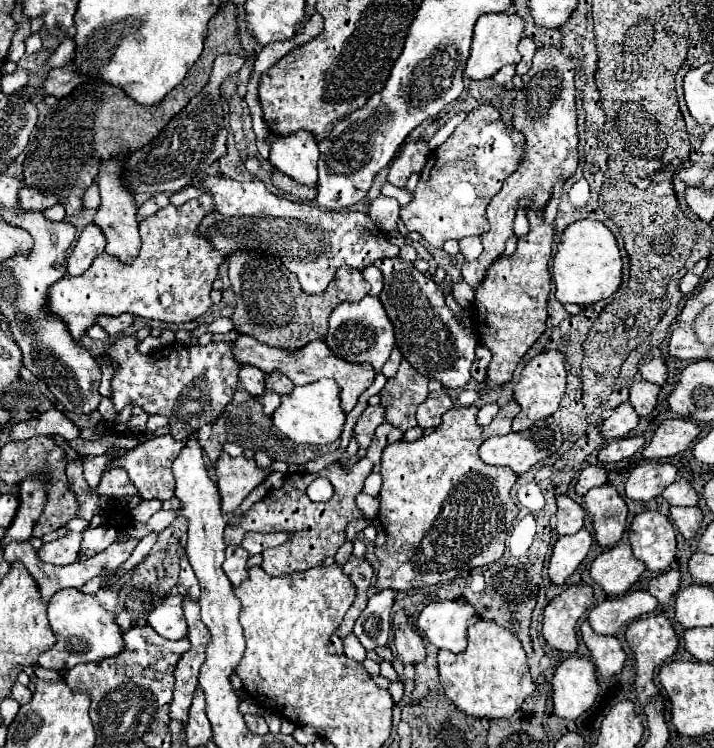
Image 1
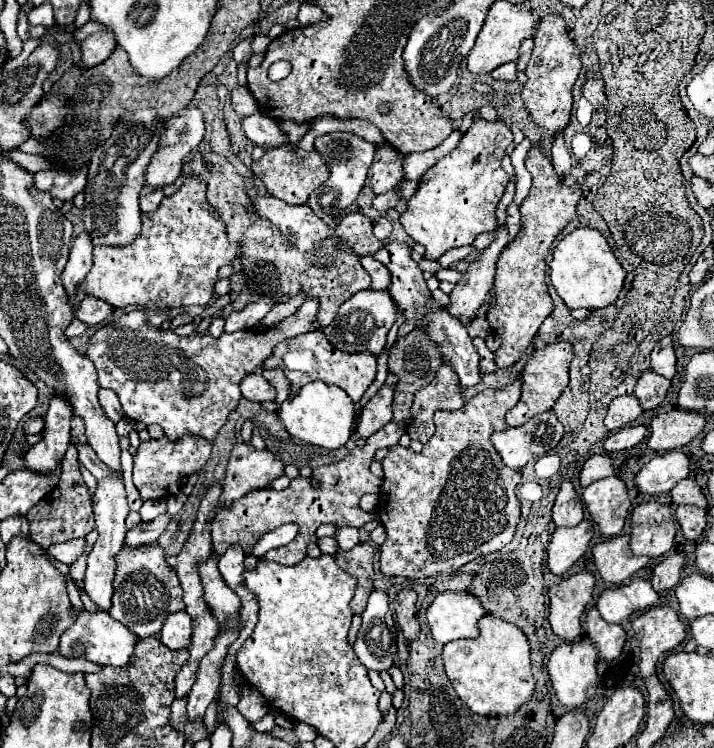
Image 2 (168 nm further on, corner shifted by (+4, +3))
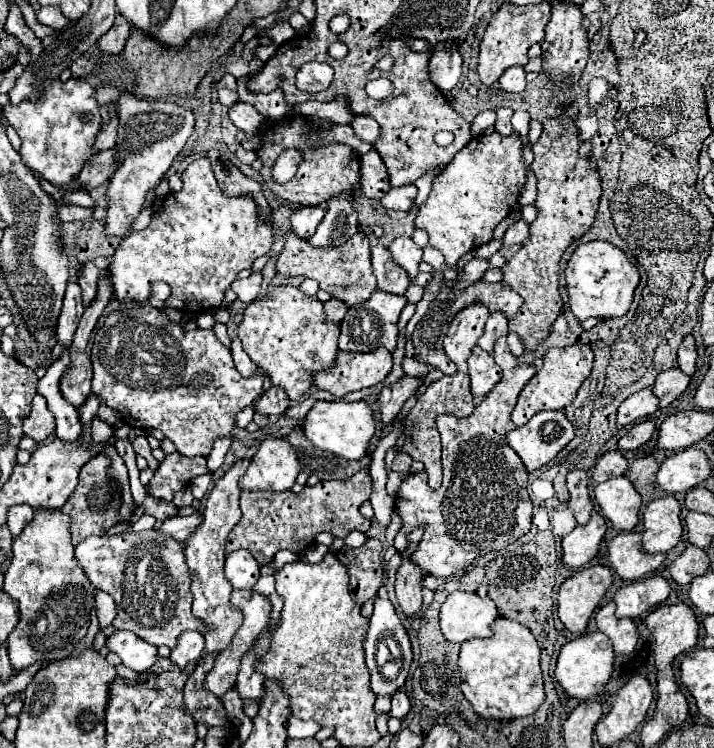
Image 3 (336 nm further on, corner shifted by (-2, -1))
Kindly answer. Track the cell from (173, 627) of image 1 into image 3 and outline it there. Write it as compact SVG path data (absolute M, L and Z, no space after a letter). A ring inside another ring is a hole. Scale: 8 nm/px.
M186 630L178 636L178 644L172 648L170 660L180 668L184 668L190 662L198 662L202 650L204 650L204 636L200 632Z

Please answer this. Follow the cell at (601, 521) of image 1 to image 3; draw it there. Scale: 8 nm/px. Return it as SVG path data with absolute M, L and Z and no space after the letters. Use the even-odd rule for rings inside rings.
M610 478L594 488L594 500L600 514L612 522L618 532L630 532L638 522L640 494L634 490L628 478Z

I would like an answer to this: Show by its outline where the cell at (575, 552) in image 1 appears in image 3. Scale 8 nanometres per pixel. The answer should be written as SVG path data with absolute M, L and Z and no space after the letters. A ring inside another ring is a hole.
M594 512L586 526L576 526L562 538L562 564L566 568L580 568L598 554L600 540L606 532L606 520Z

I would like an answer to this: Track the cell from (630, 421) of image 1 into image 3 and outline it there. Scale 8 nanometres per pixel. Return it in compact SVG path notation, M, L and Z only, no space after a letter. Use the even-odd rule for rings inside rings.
M644 388L632 396L628 396L620 408L618 408L618 424L620 426L630 426L640 418L652 416L658 410L658 400L654 398L650 388Z

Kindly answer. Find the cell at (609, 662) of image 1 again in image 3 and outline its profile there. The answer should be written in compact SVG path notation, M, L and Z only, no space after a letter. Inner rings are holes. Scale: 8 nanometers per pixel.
M614 602L604 604L598 612L596 612L596 624L598 630L604 632L614 646L616 654L630 654L636 646L638 640L638 630L636 624L630 618L616 618L614 616Z

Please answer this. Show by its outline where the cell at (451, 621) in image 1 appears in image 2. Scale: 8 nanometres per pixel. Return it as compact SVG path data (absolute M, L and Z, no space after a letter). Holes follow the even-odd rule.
M448 590L434 598L434 602L430 604L430 608L426 612L426 618L432 628L432 638L440 644L446 644L446 642L452 642L458 638L476 638L478 636L478 620L484 614L486 614L486 610L482 608L480 600L474 594Z

